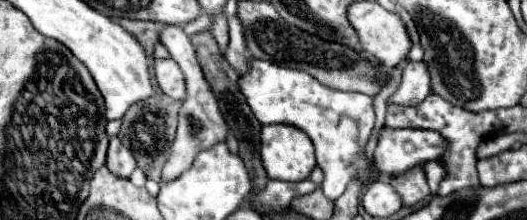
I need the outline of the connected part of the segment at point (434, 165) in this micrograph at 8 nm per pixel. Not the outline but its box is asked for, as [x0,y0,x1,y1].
[424,159,448,195]

